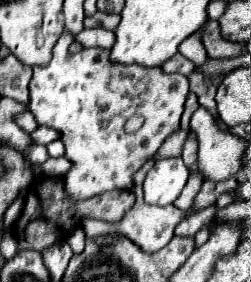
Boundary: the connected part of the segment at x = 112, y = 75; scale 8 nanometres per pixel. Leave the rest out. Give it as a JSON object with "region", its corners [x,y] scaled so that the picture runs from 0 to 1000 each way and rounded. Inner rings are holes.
{"region":[[[247,117],[231,152],[215,160],[207,216],[183,238],[143,238],[135,273],[120,287],[120,372],[112,387],[135,401],[159,443],[207,450],[247,479],[247,507],[263,521],[263,564],[287,571],[287,599],[263,621],[263,677],[287,713],[359,706],[414,677],[446,670],[526,670],[526,621],[637,528],[637,514],[717,457],[717,408],[733,394],[741,337],[749,337],[749,280],[717,259],[653,259],[645,245],[574,245],[558,230],[454,230],[438,223],[430,174],[335,174],[319,188],[279,188],[271,167],[287,152],[279,117]],[[526,408],[566,408],[574,443],[550,472],[494,472],[494,436]]]}

